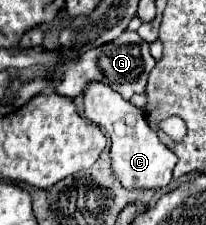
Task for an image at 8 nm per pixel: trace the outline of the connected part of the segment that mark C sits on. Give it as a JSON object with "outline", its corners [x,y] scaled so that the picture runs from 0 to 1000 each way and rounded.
{"outline":[[[432,364],[403,400],[403,507],[539,613],[539,756],[617,844],[791,844],[820,827],[859,693],[772,631],[675,480],[597,444],[558,400],[539,400],[539,382]]]}

